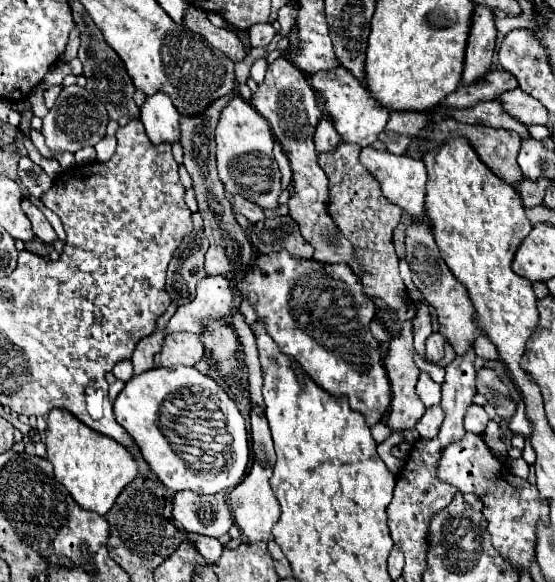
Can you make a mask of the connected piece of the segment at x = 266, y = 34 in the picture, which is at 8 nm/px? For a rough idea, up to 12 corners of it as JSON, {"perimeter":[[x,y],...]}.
{"perimeter":[[269,22],[249,28],[251,46],[269,46],[277,30]]}

